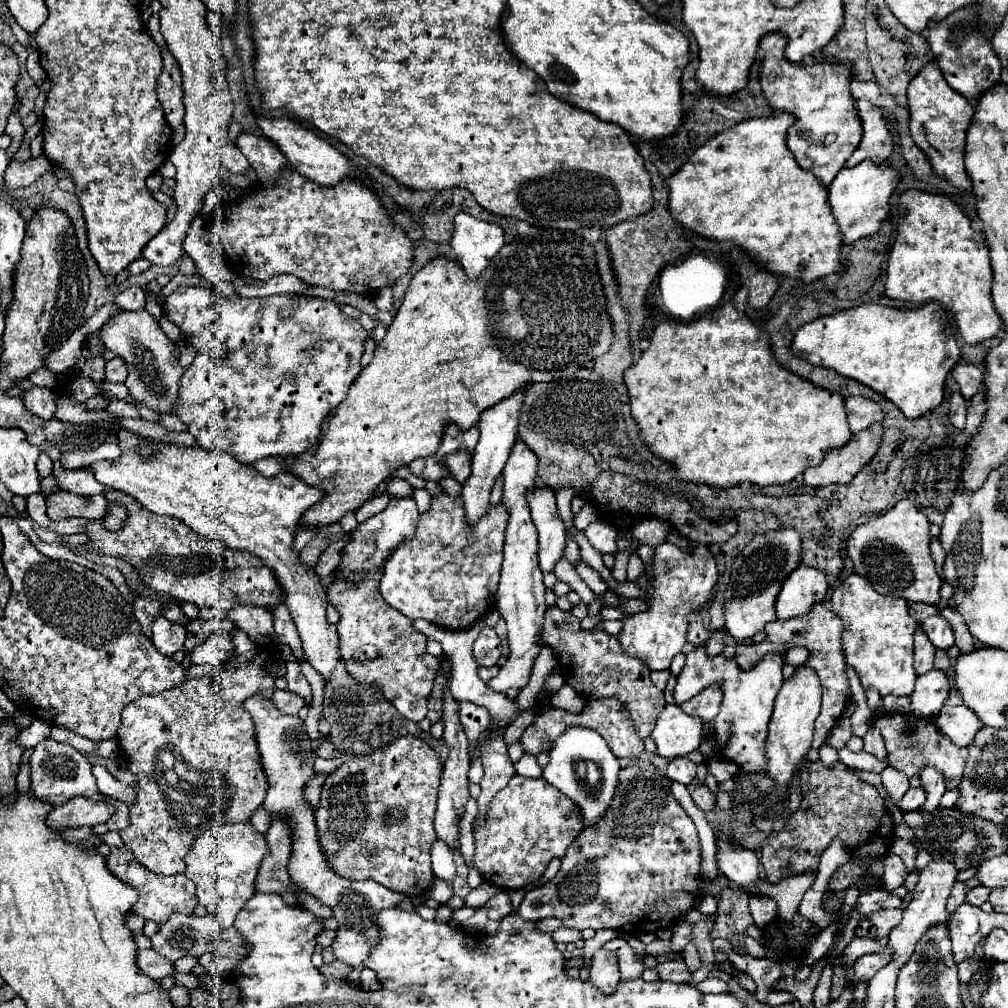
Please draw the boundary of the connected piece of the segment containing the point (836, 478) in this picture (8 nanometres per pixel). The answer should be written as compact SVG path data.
M883 423L875 425L875 435L873 435L873 427L853 435L853 439L841 449L829 451L821 465L807 469L803 473L805 483L811 487L849 483L863 469L863 465L873 459L873 455L879 449L881 437L883 437Z

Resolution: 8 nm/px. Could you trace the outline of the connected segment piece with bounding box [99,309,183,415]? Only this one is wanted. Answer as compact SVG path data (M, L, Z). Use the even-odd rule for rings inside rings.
M143 309L143 311L123 311L111 317L99 331L103 345L115 351L127 365L129 377L125 381L129 393L143 403L147 409L161 415L175 415L179 401L179 379L183 375L183 367L179 365L179 349L177 345L161 331L159 323Z

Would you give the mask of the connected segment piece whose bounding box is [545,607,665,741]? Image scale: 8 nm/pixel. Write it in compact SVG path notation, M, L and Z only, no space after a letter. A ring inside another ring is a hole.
M549 607L545 613L545 643L557 651L559 673L567 685L571 685L581 697L589 701L607 697L619 699L633 721L639 739L645 741L651 735L655 719L661 707L665 707L663 691L651 683L649 667L645 667L645 663L639 659L629 657L621 649L617 637L601 629L583 629L581 621L569 611L565 613L559 607Z

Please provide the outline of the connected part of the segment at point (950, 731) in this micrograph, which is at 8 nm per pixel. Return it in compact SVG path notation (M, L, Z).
M945 705L941 713L935 717L935 725L943 735L947 735L953 743L961 747L971 745L977 731L983 727L981 719L965 705L959 705L959 707Z

